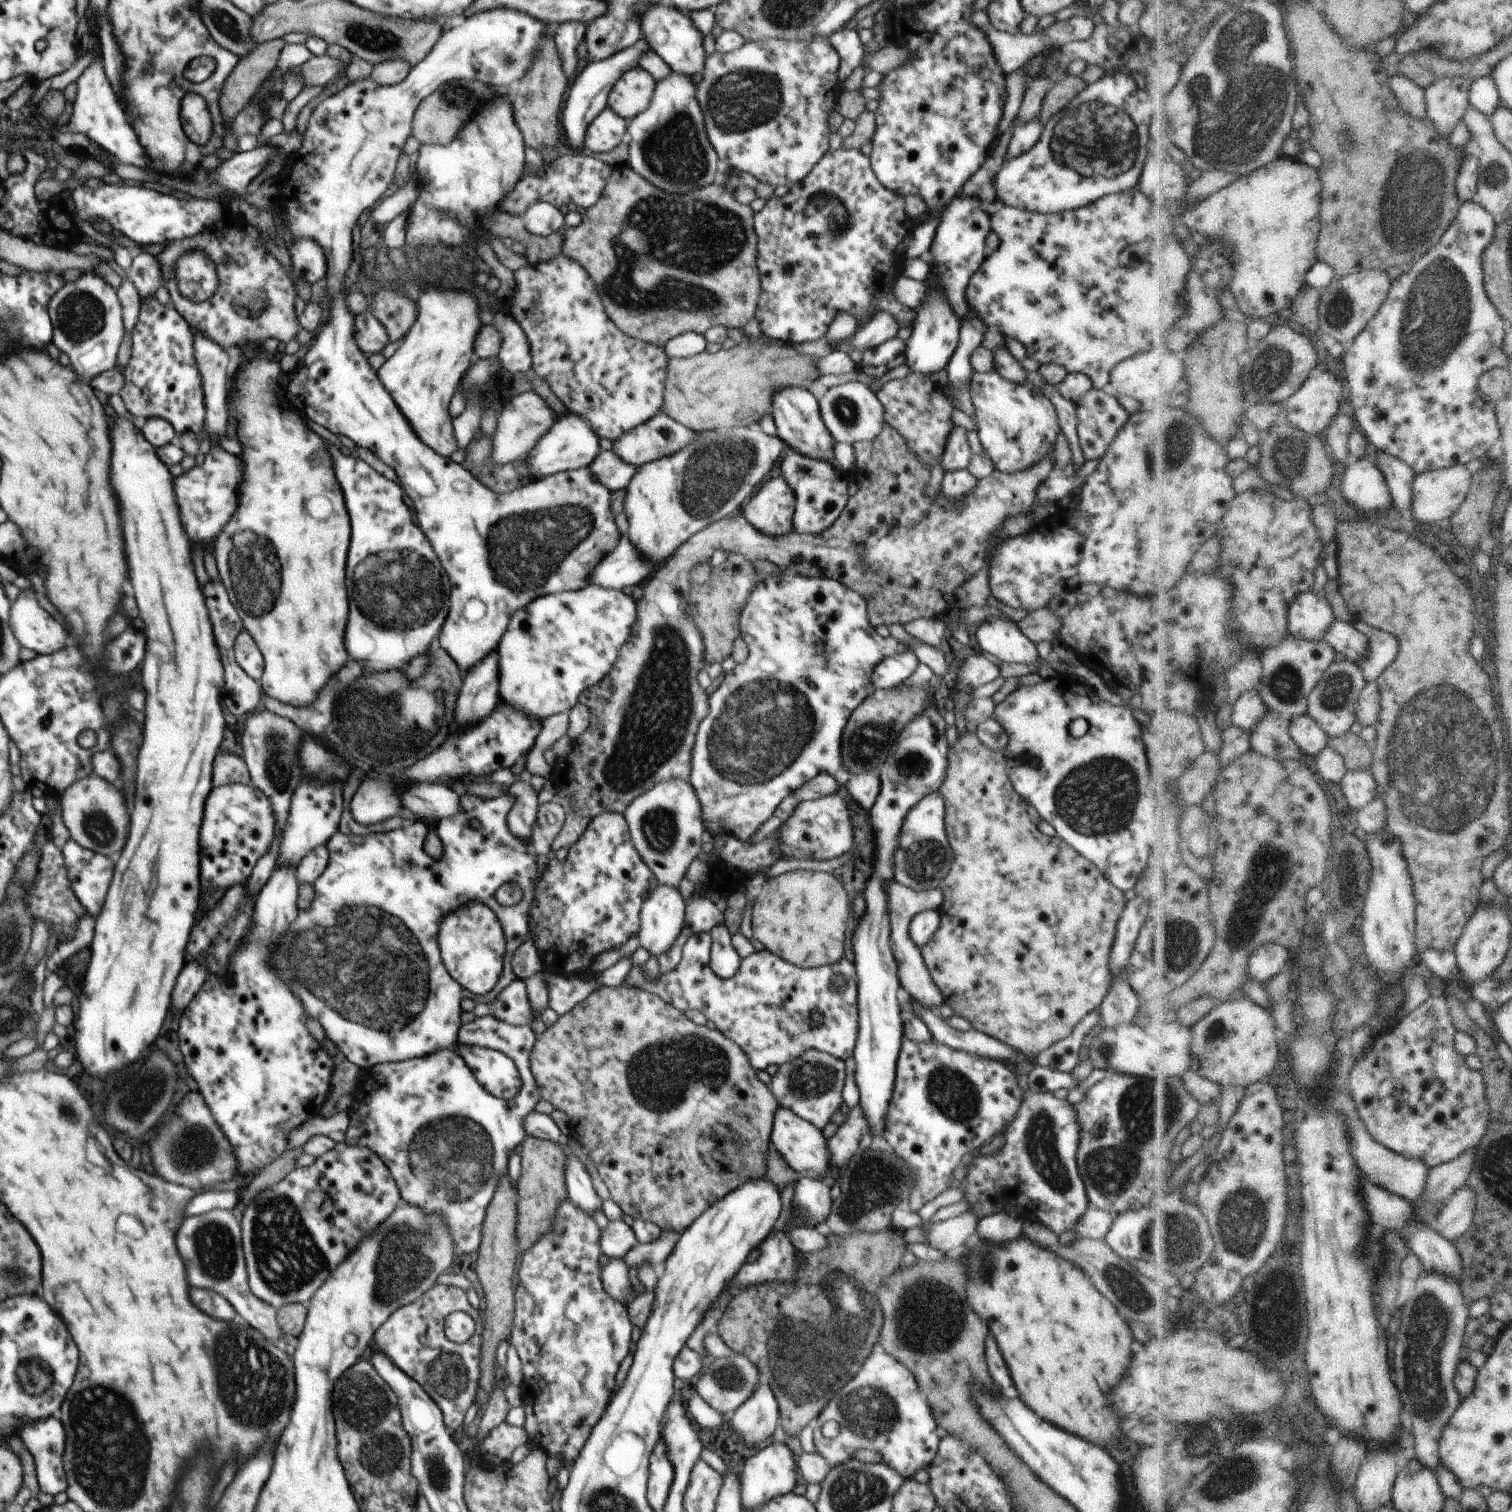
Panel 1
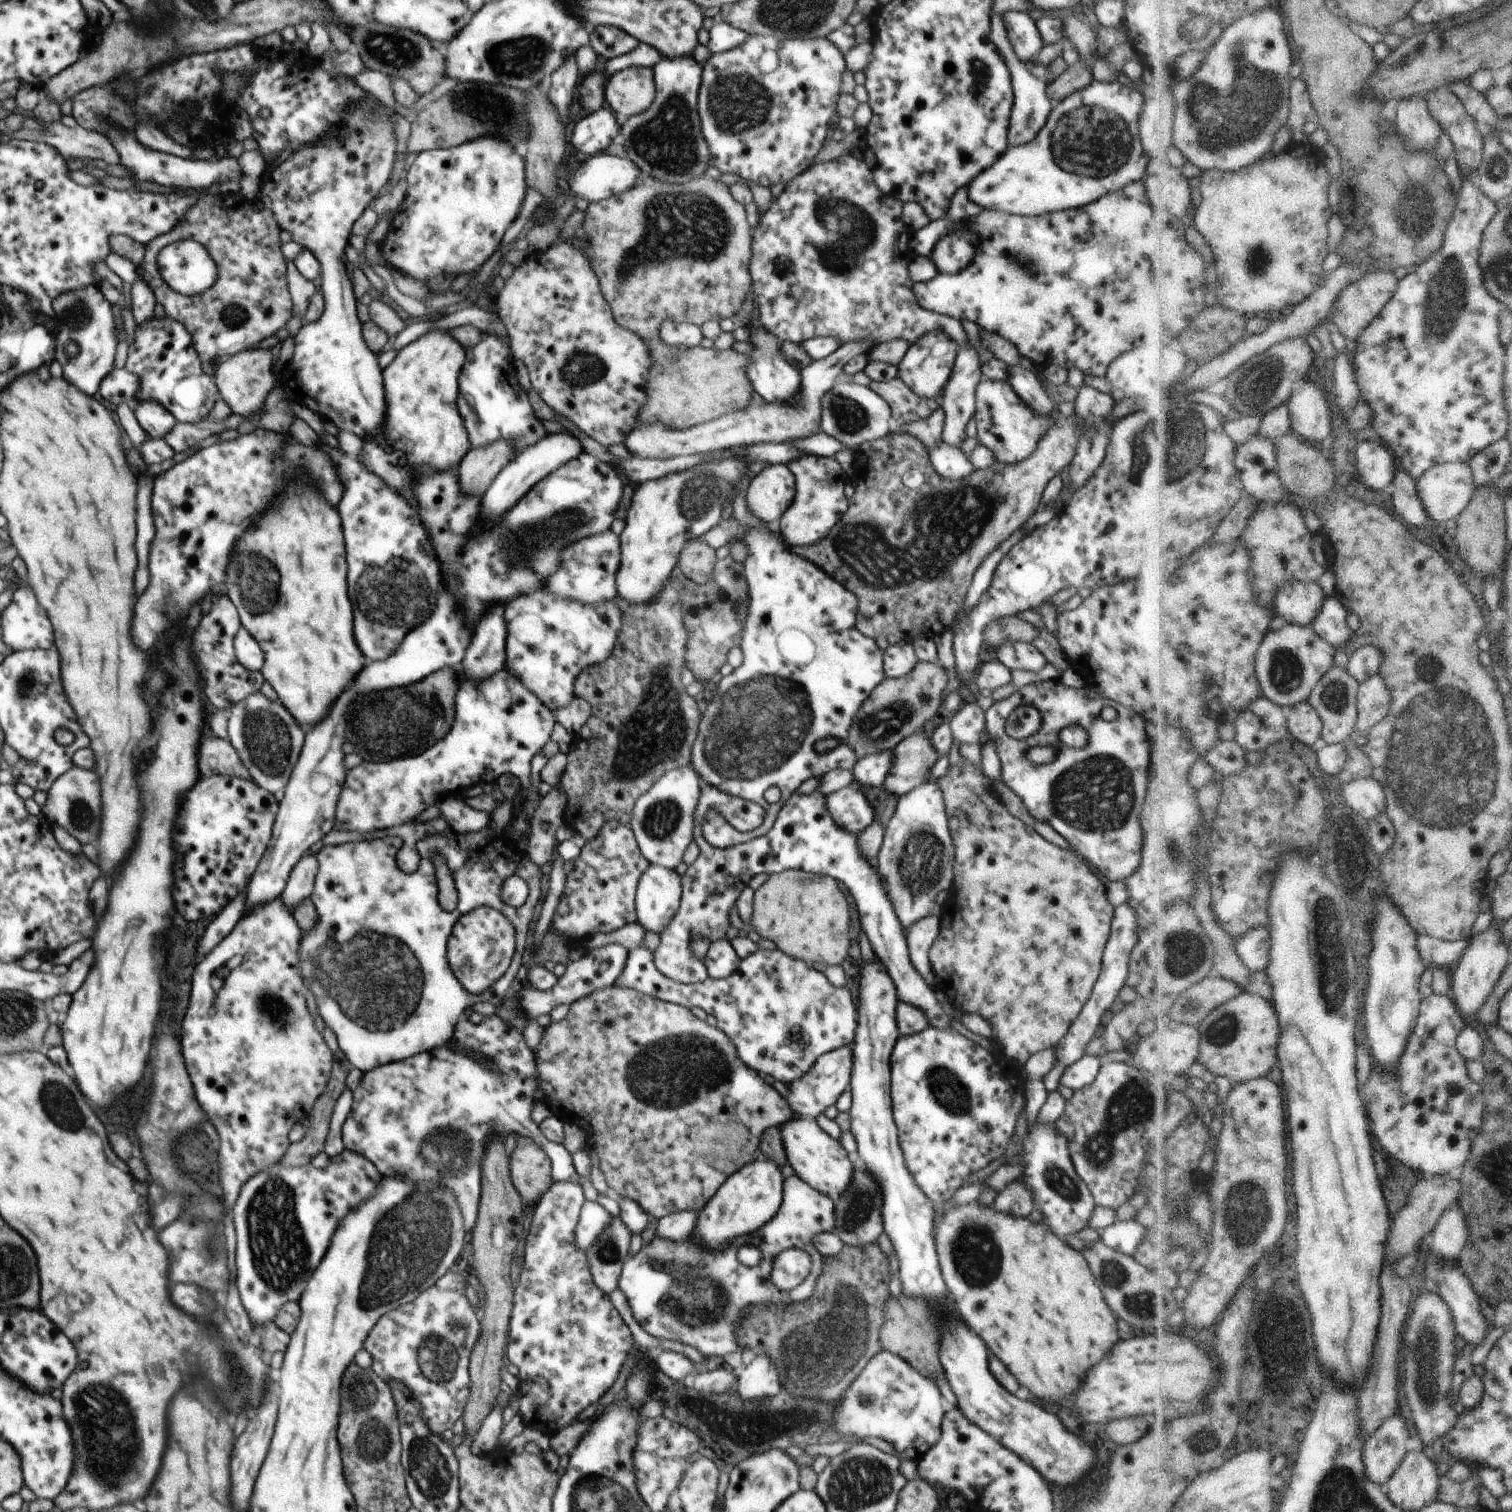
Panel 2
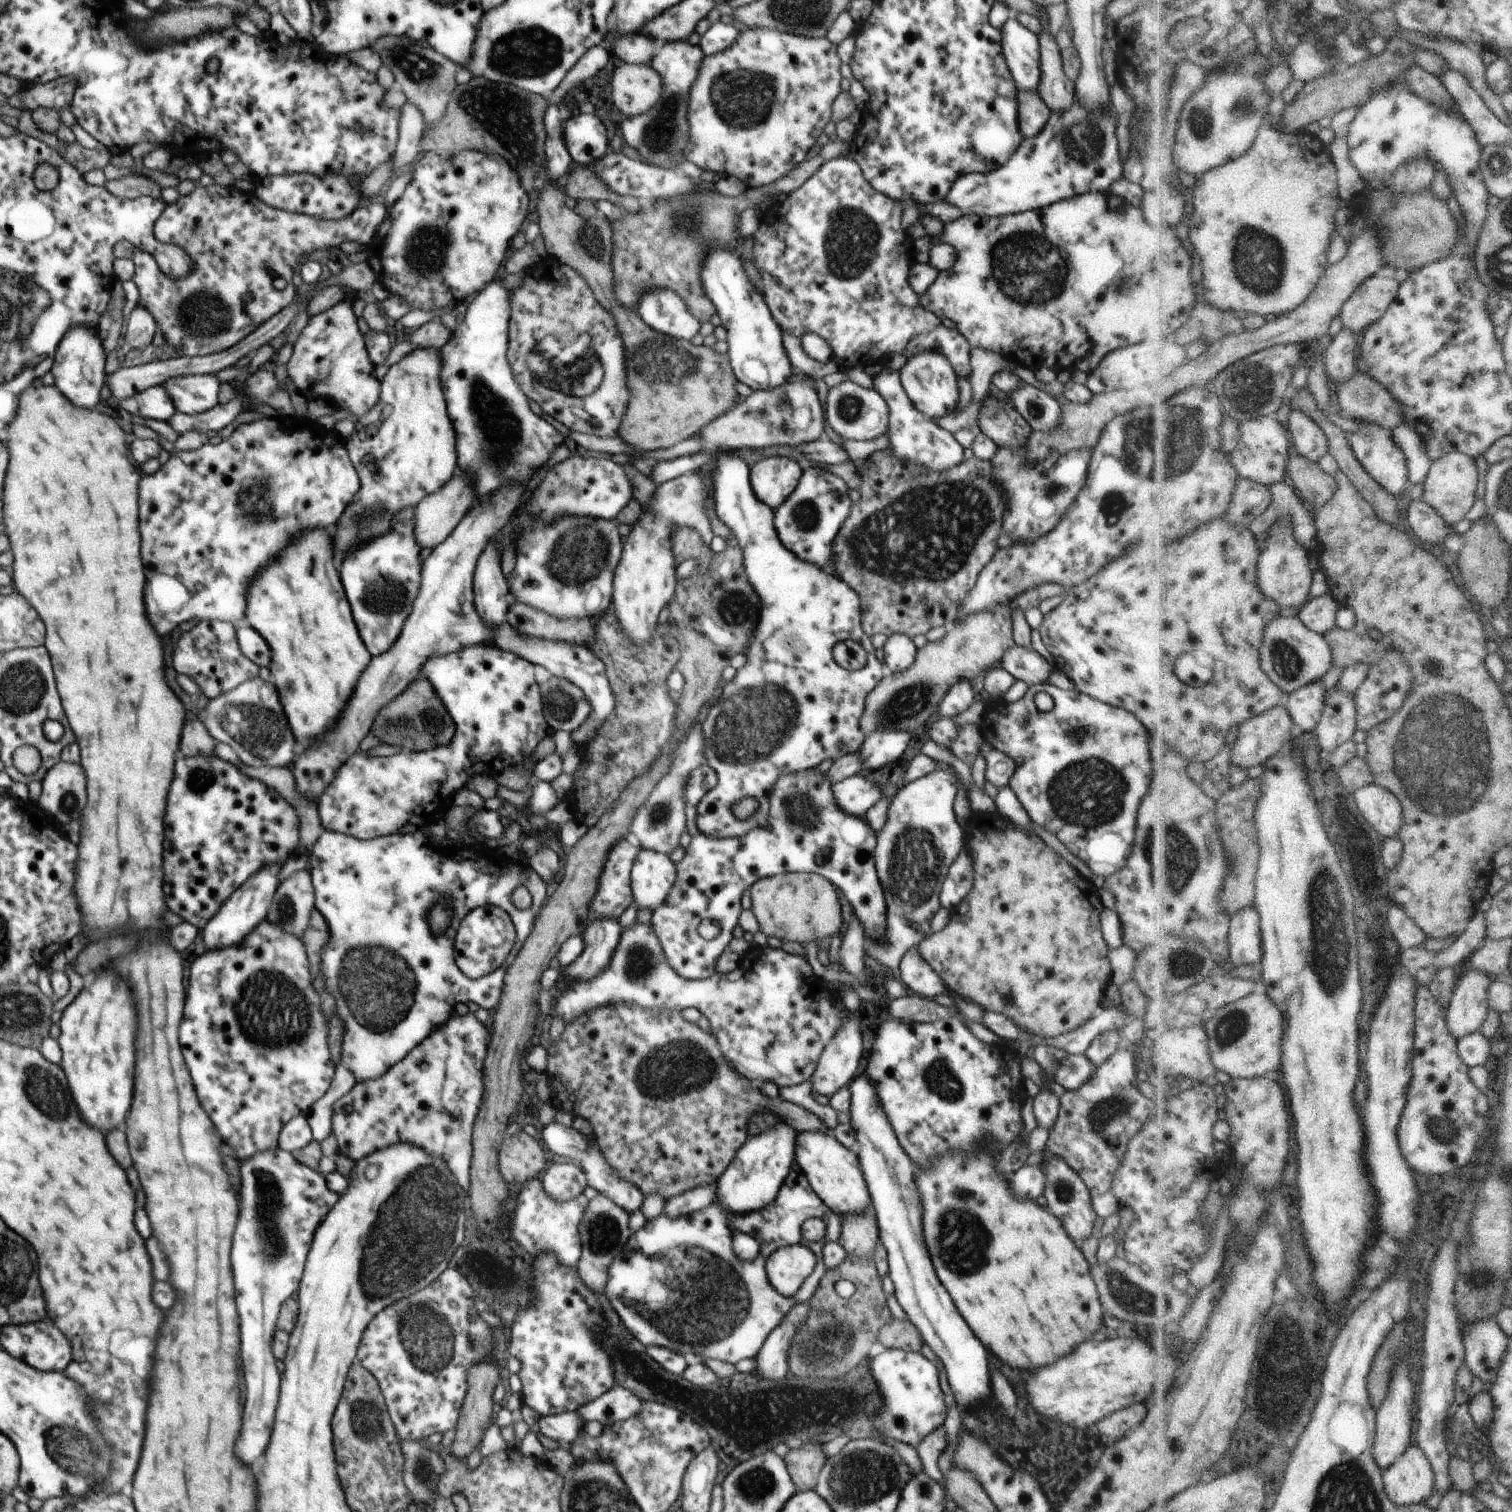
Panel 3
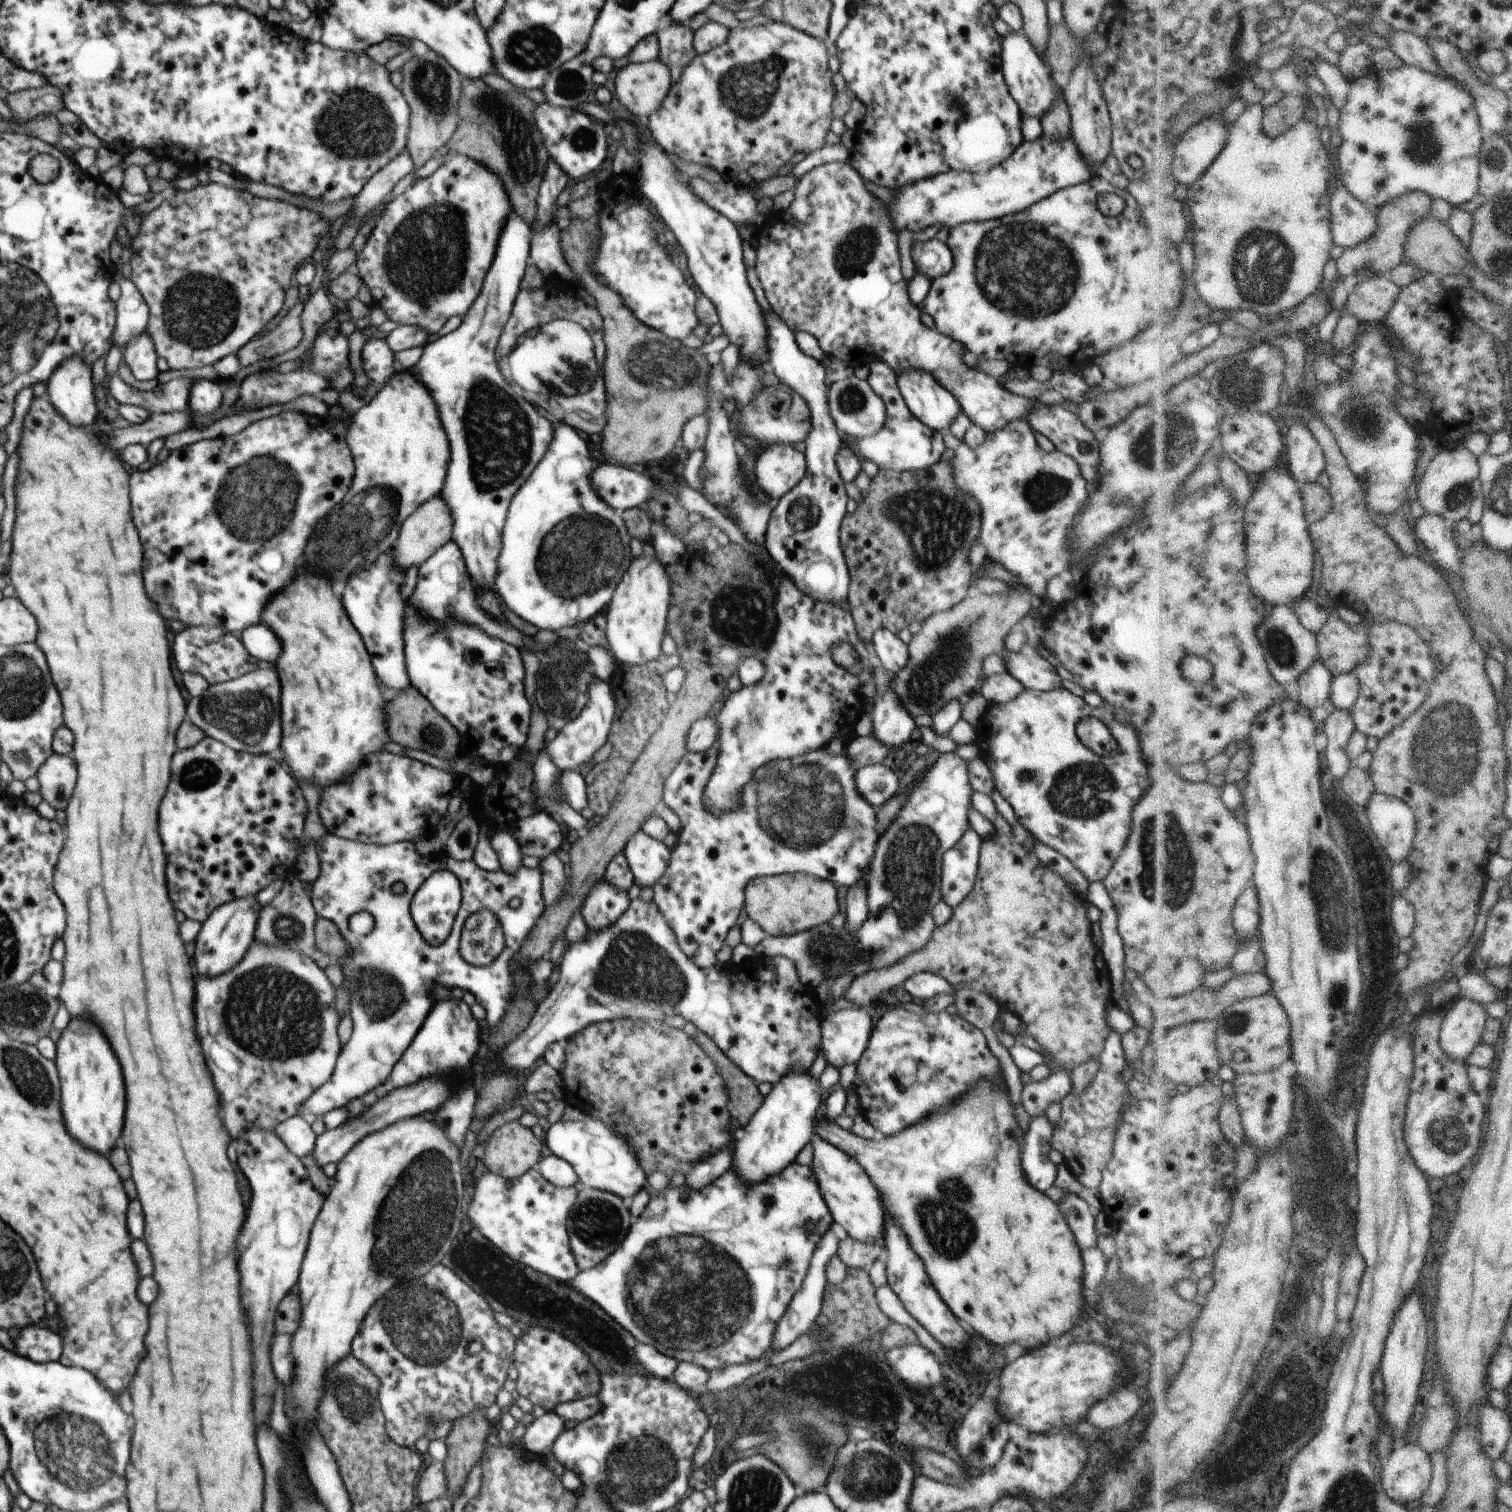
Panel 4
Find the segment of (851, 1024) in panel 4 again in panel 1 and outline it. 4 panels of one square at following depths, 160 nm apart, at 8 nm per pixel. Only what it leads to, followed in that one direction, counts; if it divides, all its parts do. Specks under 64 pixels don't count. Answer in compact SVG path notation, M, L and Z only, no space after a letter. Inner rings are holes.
M810 1049L797 1059L778 1067L776 1074L771 1078L771 1091L780 1107L791 1110L822 1130L830 1123L832 1114L842 1106L845 1078L845 1061L827 1052Z

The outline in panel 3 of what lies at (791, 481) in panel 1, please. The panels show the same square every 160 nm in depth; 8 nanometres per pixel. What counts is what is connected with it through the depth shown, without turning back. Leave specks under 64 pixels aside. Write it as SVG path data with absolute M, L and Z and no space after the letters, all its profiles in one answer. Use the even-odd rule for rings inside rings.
M806 465L796 490L774 510L773 523L782 544L802 560L834 573L831 568L833 538L850 514L853 503L848 490L844 480L832 472Z

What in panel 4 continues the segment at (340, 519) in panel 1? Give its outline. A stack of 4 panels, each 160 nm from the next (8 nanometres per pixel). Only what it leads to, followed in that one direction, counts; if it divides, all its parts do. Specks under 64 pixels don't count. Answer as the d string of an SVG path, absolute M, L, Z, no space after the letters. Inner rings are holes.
M304 566L298 568L292 584L288 584L282 592L278 592L278 596L274 595L269 603L266 603L265 609L261 614L261 621L268 622L268 626L274 631L274 634L282 640L282 652L280 652L280 658L275 662L274 668L278 670L278 676L280 676L280 684L282 684L281 692L281 704L282 704L282 724L284 728L282 735L282 742L280 750L283 752L282 762L286 764L286 768L289 772L292 772L294 778L300 777L314 784L317 784L321 788L321 792L324 787L329 787L331 784L340 782L345 779L356 767L361 765L361 760L364 756L368 756L370 753L379 751L384 742L390 740L387 732L387 716L385 715L385 706L388 702L388 696L382 694L382 690L379 687L379 680L375 673L373 664L370 662L370 656L366 652L366 647L358 630L352 626L352 622L346 618L346 612L340 604L340 600L334 596L332 592L332 584L330 580L324 580L320 576L314 576L312 572L308 572Z

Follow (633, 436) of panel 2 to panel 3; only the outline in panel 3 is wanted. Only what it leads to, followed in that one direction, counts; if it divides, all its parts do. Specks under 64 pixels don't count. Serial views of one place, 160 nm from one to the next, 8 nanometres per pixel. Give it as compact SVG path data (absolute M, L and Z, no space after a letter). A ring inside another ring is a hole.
M806 377L782 387L754 391L734 407L717 416L700 429L701 445L706 449L763 449L782 445L808 444L824 438L826 416L814 387L814 379Z

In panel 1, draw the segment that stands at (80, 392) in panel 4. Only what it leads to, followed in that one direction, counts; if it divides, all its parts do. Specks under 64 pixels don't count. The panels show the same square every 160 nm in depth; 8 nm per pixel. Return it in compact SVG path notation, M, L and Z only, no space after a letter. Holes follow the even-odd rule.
M94 270L84 271L74 282L64 283L48 302L52 342L68 354L78 376L90 380L101 372L114 369L125 331L122 305L117 291Z

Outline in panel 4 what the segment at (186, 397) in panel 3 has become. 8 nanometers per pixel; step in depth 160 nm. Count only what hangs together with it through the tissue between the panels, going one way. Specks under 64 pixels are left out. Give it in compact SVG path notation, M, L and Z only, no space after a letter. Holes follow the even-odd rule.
M195 379L188 397L190 411L198 415L210 415L220 407L222 393L218 381Z

